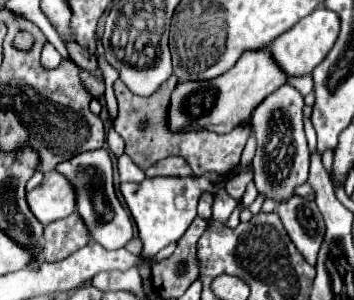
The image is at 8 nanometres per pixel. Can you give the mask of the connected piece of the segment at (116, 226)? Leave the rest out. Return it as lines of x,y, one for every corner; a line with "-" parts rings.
105,148
89,150
73,156
71,160
65,160
57,166
57,172
67,176
77,192
77,212
85,220
91,238
101,244
105,250
117,250
123,248
133,238
133,220
129,212
121,206
117,200
115,188
113,188
113,170
111,170
111,158

